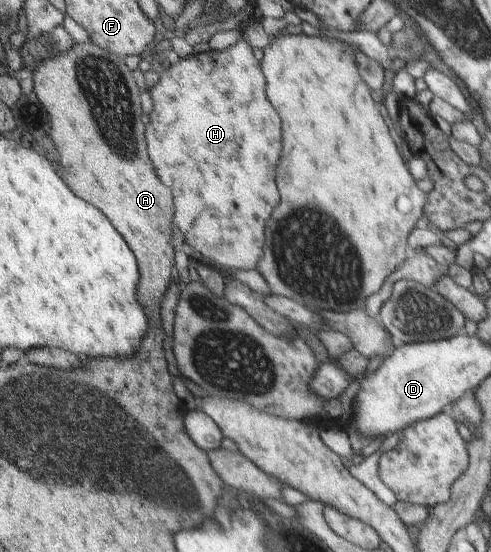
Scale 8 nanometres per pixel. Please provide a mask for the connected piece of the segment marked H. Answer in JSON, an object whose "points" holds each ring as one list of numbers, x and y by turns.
{"points":[[241,38,227,50,198,51,185,58,180,58,174,65,166,66,159,73,159,80,152,85,149,95,152,99,152,110,148,114,148,123,145,129,146,149,157,177,166,185,170,185,174,196,174,225,182,233,184,241,203,255,212,259,215,264,223,265,227,269,256,269,264,253,264,229,273,213,272,209,277,207,278,195,274,187,274,167,280,157,280,119,278,113,272,109,272,105,264,97,264,75,258,67,256,59,252,57,251,47,248,47,246,39]]}

